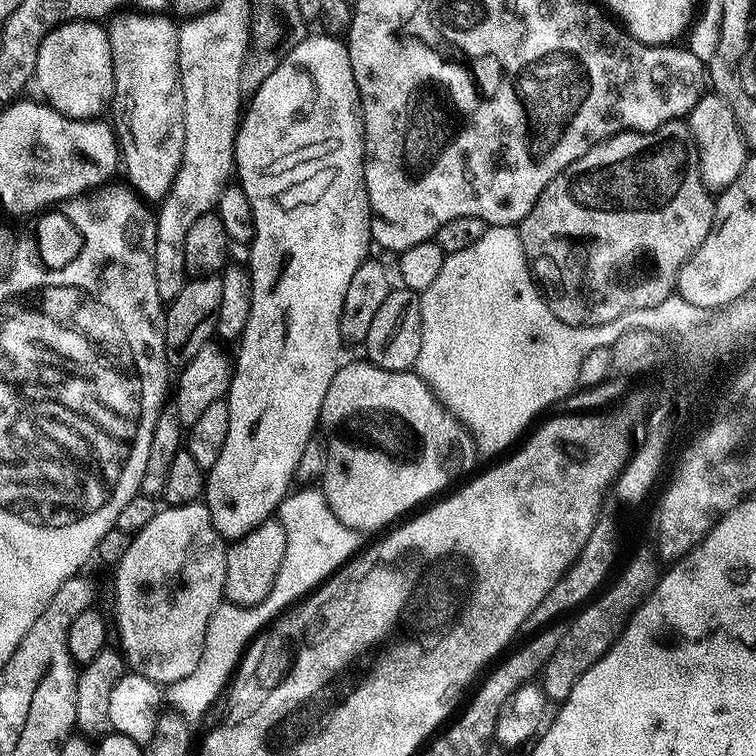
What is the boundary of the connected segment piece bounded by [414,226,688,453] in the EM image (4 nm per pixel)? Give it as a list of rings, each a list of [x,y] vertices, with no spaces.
[[[506,226],[485,227],[482,238],[478,238],[478,242],[472,243],[467,250],[447,253],[438,278],[434,278],[434,283],[426,291],[419,293],[419,297],[422,342],[414,371],[426,381],[428,389],[435,394],[447,412],[452,413],[467,429],[477,453],[492,452],[495,448],[502,447],[504,440],[519,441],[525,435],[524,427],[543,408],[570,395],[572,388],[577,387],[582,358],[590,350],[598,347],[611,349],[612,344],[618,342],[622,334],[626,334],[626,330],[641,328],[643,324],[652,324],[654,334],[656,324],[664,324],[664,316],[668,316],[668,312],[672,312],[672,320],[688,312],[688,303],[680,308],[680,304],[676,304],[676,294],[673,294],[666,302],[662,302],[664,312],[647,312],[645,308],[630,310],[632,316],[622,314],[624,320],[614,318],[614,322],[589,328],[575,328],[564,324],[548,309],[548,304],[544,301],[528,267],[528,259],[524,256],[519,231],[515,227]]]

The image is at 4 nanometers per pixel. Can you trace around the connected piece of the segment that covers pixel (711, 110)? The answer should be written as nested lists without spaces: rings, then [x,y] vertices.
[[[705,94],[694,106],[694,110],[688,113],[686,123],[692,131],[698,150],[702,182],[713,193],[719,194],[730,186],[730,182],[734,182],[734,178],[738,178],[738,174],[742,174],[742,166],[750,155],[750,149],[744,142],[738,122],[722,97]]]

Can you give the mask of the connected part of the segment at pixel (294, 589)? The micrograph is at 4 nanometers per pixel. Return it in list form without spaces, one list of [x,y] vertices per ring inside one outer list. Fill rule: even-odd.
[[[304,486],[289,491],[278,509],[278,519],[286,532],[286,554],[282,566],[274,578],[274,586],[262,602],[249,608],[239,608],[236,604],[221,602],[218,610],[206,626],[206,642],[202,646],[202,658],[186,678],[167,685],[166,704],[171,711],[189,722],[200,720],[212,708],[212,703],[229,687],[230,677],[235,673],[245,649],[261,630],[267,629],[285,610],[291,609],[301,598],[318,589],[337,570],[342,569],[361,551],[361,533],[342,526],[334,518],[323,491]],[[300,491],[300,492],[296,492]]]

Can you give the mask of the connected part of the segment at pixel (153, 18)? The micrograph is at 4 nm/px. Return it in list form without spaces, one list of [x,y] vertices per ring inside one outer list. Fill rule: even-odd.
[[[124,10],[106,24],[114,66],[110,124],[116,133],[127,183],[148,202],[159,202],[168,193],[186,138],[178,58],[180,34],[171,19],[168,14]]]

